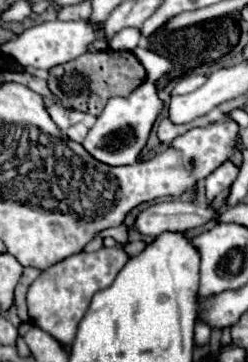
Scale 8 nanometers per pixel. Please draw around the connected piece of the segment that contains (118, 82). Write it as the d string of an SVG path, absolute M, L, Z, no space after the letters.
M103 50L95 54L85 52L67 64L55 66L49 72L49 88L55 94L55 98L69 108L77 108L93 116L101 114L109 98L131 94L137 86L143 84L143 80L145 80L145 68L133 56L133 52L115 52L115 50Z

